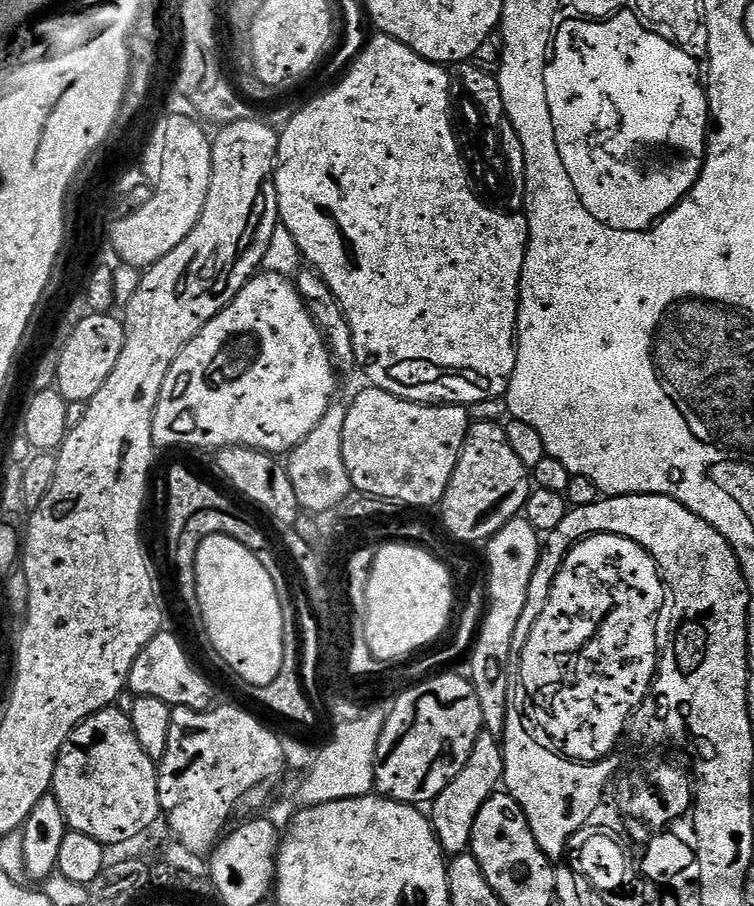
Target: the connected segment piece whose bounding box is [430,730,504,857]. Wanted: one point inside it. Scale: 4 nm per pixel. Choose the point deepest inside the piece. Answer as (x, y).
(453, 812)

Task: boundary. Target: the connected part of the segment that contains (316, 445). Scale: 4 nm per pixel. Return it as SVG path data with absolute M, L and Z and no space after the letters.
M339 406L329 408L322 422L318 422L318 426L314 426L314 430L310 430L310 434L306 434L302 443L293 448L287 457L290 482L294 482L294 494L305 513L335 513L343 500L354 491L346 462L342 459L342 426L346 426L345 409Z

